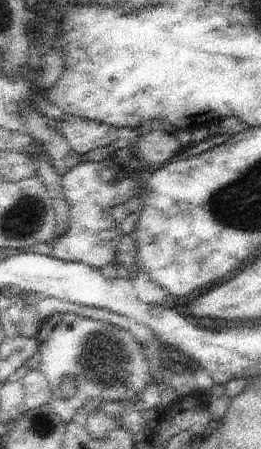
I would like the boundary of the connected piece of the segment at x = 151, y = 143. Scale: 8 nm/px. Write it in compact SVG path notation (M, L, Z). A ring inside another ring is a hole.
M153 129L141 136L133 146L136 156L140 156L140 160L150 164L169 163L182 148L174 133Z

